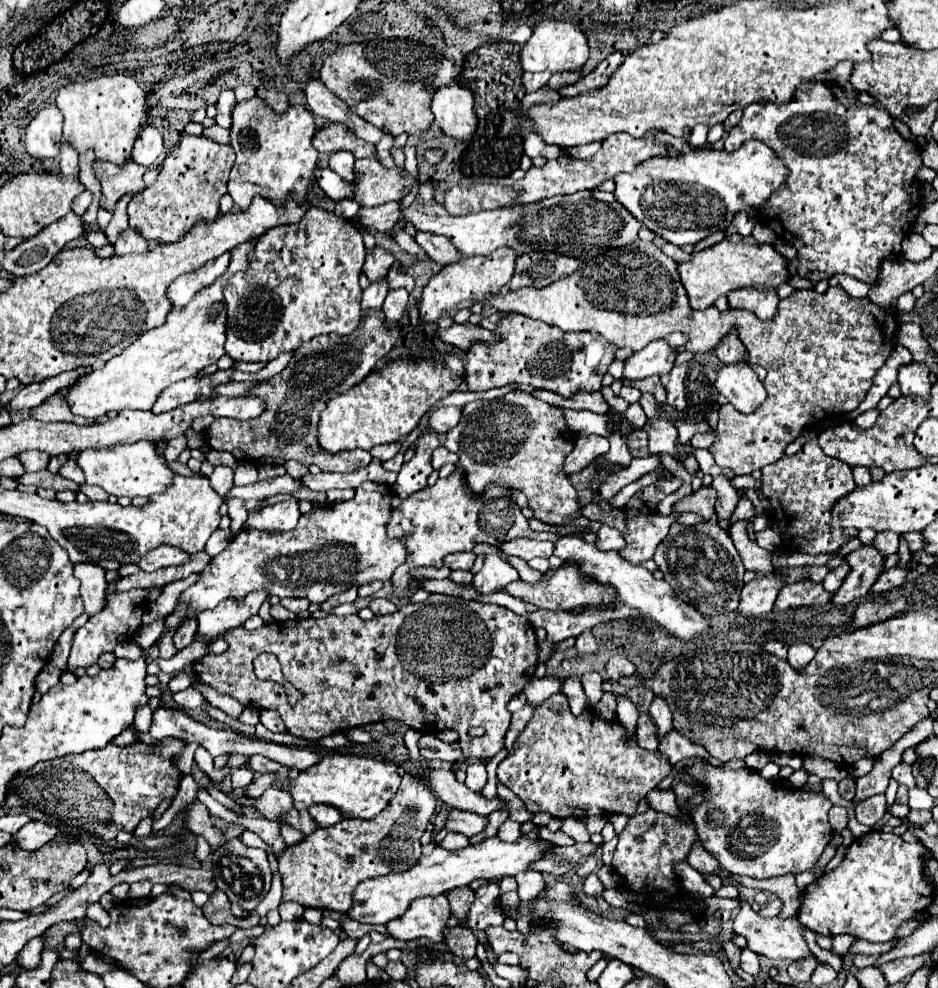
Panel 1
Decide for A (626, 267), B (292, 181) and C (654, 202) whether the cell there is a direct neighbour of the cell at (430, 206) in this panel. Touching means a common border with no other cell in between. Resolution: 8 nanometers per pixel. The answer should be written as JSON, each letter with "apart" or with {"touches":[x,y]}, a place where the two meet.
{"A":{"touches":[609,249]},"B":"apart","C":{"touches":[627,208]}}

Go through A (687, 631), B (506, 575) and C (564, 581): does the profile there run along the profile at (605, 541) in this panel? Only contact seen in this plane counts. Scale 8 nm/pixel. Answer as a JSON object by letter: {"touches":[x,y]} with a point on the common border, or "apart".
{"A":{"touches":[604,550]},"B":"apart","C":"apart"}

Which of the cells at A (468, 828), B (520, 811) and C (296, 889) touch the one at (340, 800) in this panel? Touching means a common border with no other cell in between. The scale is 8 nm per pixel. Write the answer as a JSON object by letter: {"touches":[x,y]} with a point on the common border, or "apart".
{"A":"apart","B":"apart","C":{"touches":[380,812]}}

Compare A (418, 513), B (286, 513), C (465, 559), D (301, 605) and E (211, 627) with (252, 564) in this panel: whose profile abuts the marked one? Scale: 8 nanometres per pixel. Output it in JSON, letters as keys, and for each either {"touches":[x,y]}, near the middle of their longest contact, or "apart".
{"A":{"touches":[393,537]},"B":{"touches":[273,531]},"C":"apart","D":{"touches":[297,597]},"E":{"touches":[232,599]}}

